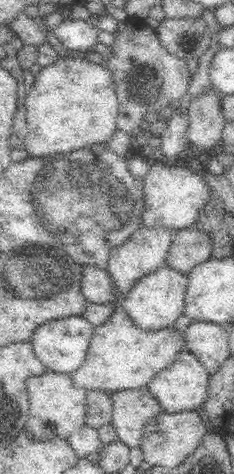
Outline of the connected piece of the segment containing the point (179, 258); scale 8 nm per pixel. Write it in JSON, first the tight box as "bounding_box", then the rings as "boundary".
{"bounding_box":[166,227,215,274],"boundary":[[[195,227],[177,231],[174,243],[169,249],[166,263],[187,274],[212,256],[215,237]]]}

